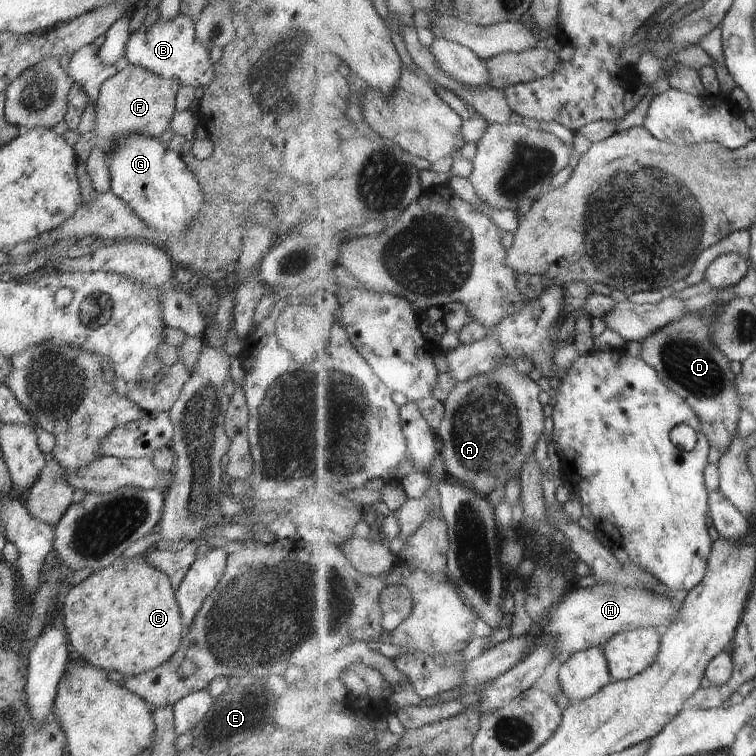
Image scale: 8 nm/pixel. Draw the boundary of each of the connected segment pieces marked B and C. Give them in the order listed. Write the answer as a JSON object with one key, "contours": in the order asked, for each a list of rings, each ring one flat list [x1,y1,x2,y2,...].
{"contours":[[[180,12,173,19,158,19,152,26,142,24,139,29,130,33,124,57,130,64,144,67,165,79,178,79,182,85,196,89,207,85,214,78,215,65,210,61,209,53,195,37,193,18]],[[144,555,120,559,118,564,93,572,76,586,68,587,61,598,63,608,60,614,74,656,105,672,116,670,127,677,155,669,177,651,184,632,182,613,170,579,150,565]]]}

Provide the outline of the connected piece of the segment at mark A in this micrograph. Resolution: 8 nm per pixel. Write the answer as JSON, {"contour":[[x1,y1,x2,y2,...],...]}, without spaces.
{"contour":[[512,361,456,386,440,430,444,440,441,454,448,474,486,496,498,486,505,487,510,478,520,478,524,465,534,458,546,428,540,394,542,386,538,381,520,372]]}

